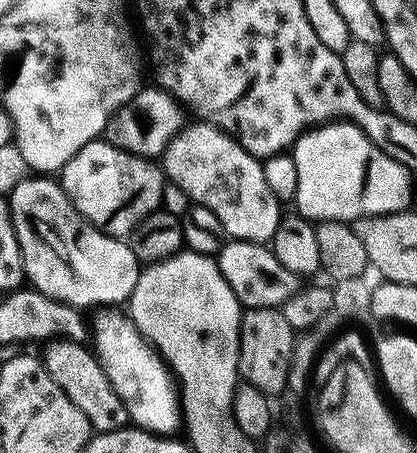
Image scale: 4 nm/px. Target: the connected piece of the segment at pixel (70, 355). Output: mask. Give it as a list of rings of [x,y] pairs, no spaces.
[[[56,337],[47,344],[49,346],[42,354],[44,368],[50,373],[53,381],[60,386],[62,393],[86,413],[93,428],[97,432],[116,431],[120,427],[129,426],[128,410],[124,408],[124,402],[118,397],[118,393],[110,385],[106,373],[100,362],[91,350],[84,348],[83,342],[75,339]]]

